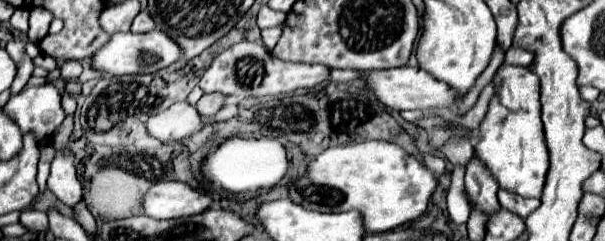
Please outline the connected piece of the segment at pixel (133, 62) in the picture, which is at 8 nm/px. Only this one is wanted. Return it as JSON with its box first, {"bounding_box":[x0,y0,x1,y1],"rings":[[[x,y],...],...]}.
{"bounding_box":[92,29,182,75],"rings":[[[154,29],[150,33],[114,33],[110,41],[92,57],[92,67],[98,71],[108,71],[110,75],[130,75],[130,73],[154,73],[160,71],[182,57],[176,41],[170,41],[166,33]]]}

